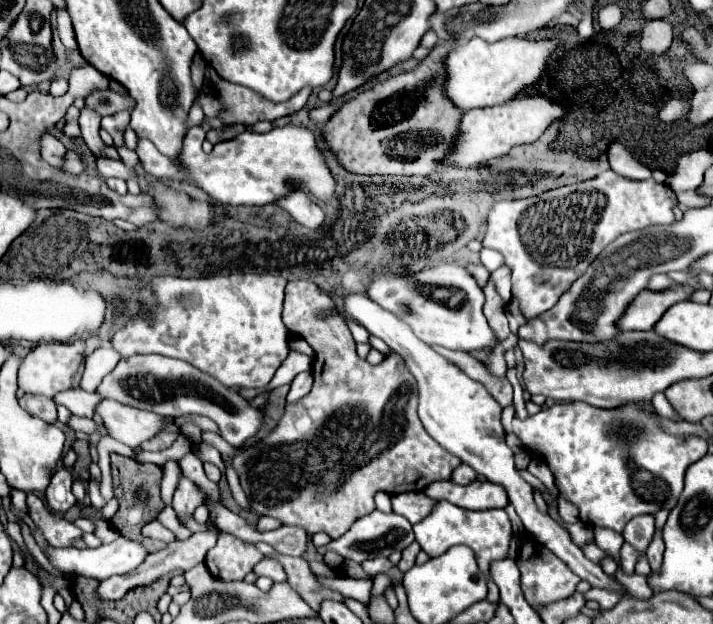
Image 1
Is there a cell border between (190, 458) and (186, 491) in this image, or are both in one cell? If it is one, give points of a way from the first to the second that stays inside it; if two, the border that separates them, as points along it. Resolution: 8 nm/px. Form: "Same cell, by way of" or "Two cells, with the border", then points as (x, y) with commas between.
Two cells, with the border (182, 474), (185, 477), (187, 477), (187, 479), (190, 479), (193, 483), (195, 483), (195, 485), (198, 485), (200, 489), (207, 493), (207, 495)

